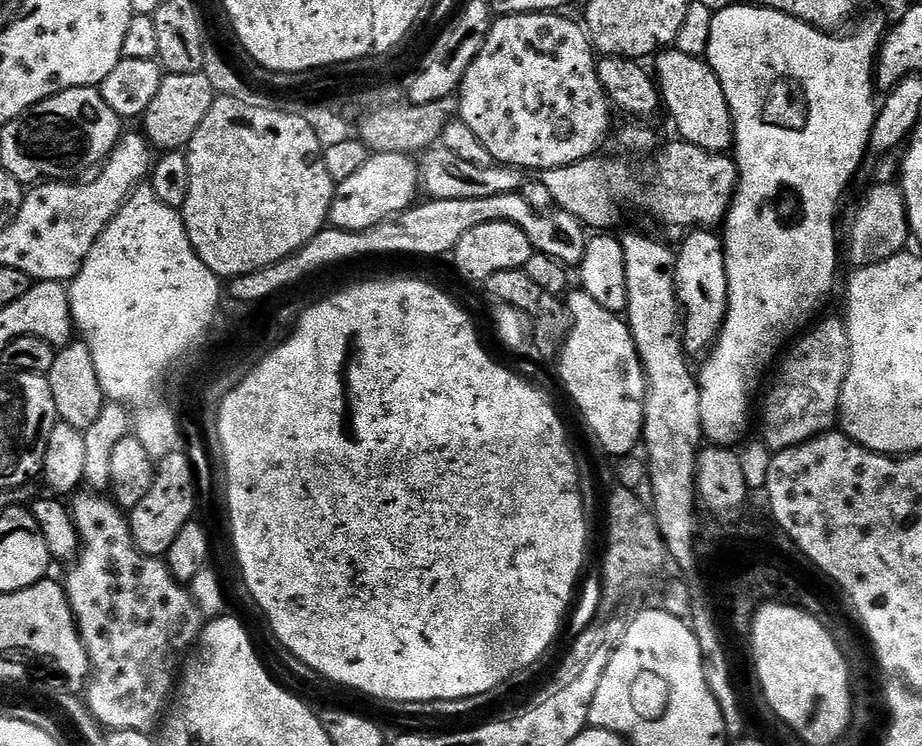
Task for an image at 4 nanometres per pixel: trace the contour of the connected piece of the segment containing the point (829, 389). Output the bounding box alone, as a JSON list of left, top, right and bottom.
[760,316,850,450]

